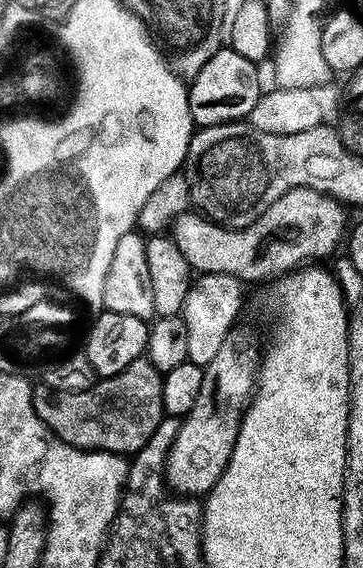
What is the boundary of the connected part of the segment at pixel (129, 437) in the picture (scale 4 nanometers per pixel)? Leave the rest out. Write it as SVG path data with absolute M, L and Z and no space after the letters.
M140 358L132 362L128 368L121 370L116 376L105 376L96 379L91 388L83 392L59 392L51 388L39 386L34 389L33 399L37 414L43 420L47 431L53 433L59 440L65 441L74 448L83 448L86 452L118 452L120 454L138 454L149 442L153 430L164 420L163 376L151 365L151 361Z

